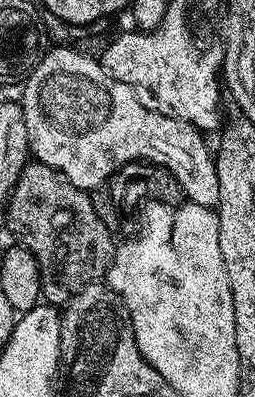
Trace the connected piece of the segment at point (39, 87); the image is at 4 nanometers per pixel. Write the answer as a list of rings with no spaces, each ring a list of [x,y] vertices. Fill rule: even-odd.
[[[60,47],[52,48],[49,48],[47,52],[45,52],[40,62],[33,67],[32,72],[28,74],[22,85],[22,88],[24,88],[22,104],[24,106],[24,114],[26,115],[26,135],[30,135],[30,153],[35,160],[40,161],[43,165],[54,167],[62,175],[66,175],[66,179],[70,179],[70,183],[74,183],[74,187],[78,187],[85,191],[96,191],[92,189],[98,188],[107,177],[112,177],[115,173],[119,174],[124,166],[129,163],[151,163],[154,165],[161,165],[163,169],[169,169],[169,171],[176,176],[178,183],[182,187],[185,198],[187,198],[191,204],[206,205],[209,207],[215,206],[216,200],[218,199],[218,171],[216,170],[216,158],[210,145],[208,149],[207,143],[204,142],[205,134],[201,132],[201,130],[193,127],[189,121],[179,121],[173,117],[162,115],[153,109],[147,109],[140,101],[140,97],[137,95],[136,90],[131,89],[126,83],[122,83],[118,79],[111,77],[111,75],[100,66],[99,60],[80,55],[76,47],[70,47],[70,49],[56,49]]]

